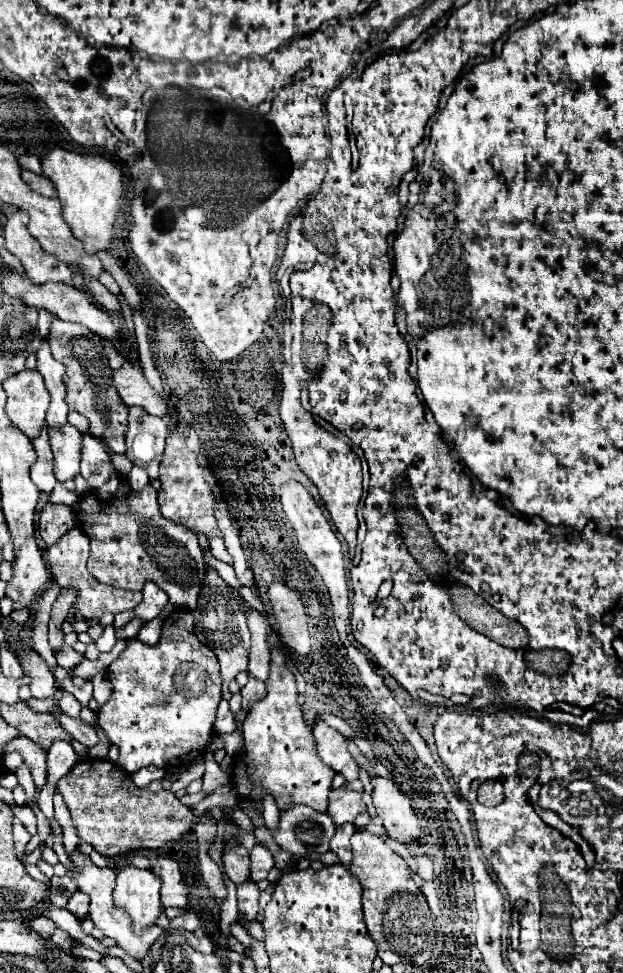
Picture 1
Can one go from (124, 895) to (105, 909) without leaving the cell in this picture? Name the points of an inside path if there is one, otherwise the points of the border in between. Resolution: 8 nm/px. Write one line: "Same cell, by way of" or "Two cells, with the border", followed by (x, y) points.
Two cells, with the border (116, 873), (116, 885), (114, 887), (113, 892), (114, 903), (118, 906), (119, 910), (126, 912), (126, 915), (130, 917), (130, 921), (133, 924)

